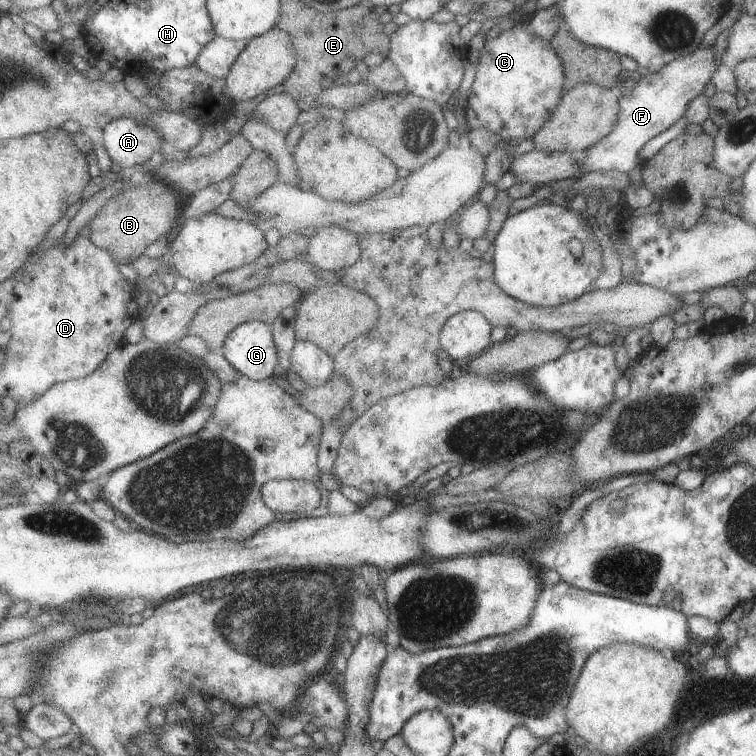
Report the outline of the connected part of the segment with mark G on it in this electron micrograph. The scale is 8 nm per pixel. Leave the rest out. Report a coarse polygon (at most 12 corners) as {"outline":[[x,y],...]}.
{"outline":[[249,321],[221,352],[254,381],[280,364],[272,327]]}

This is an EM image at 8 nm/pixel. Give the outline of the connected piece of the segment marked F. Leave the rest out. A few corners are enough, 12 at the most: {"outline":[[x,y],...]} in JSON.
{"outline":[[711,45],[641,76],[613,130],[576,155],[627,176],[642,145],[684,116],[723,58]]}

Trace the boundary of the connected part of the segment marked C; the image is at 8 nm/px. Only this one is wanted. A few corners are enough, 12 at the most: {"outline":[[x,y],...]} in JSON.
{"outline":[[525,22],[486,40],[467,93],[483,127],[532,138],[565,92]]}

